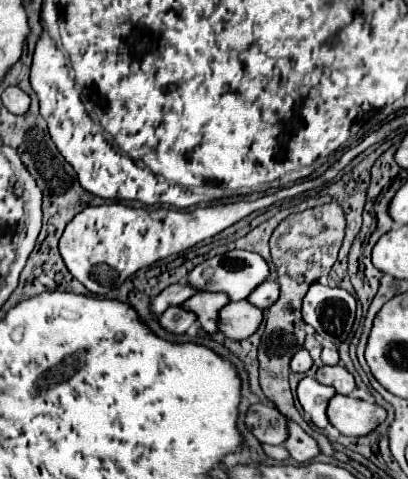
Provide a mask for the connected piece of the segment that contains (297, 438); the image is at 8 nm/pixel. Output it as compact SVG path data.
M289 421L289 439L285 441L285 447L287 451L291 453L291 457L297 461L297 463L307 463L311 459L315 459L321 449L317 445L317 441L313 437L309 437L297 423Z

